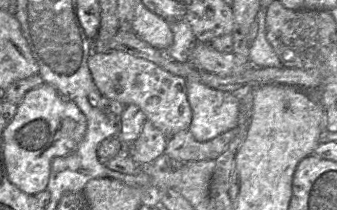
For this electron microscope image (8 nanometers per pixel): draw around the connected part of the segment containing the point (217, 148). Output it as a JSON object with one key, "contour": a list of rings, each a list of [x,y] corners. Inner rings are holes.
{"contour":[[[237,127],[211,140],[199,142],[188,129],[179,131],[169,137],[164,153],[180,162],[215,160],[225,151],[236,133]]]}

